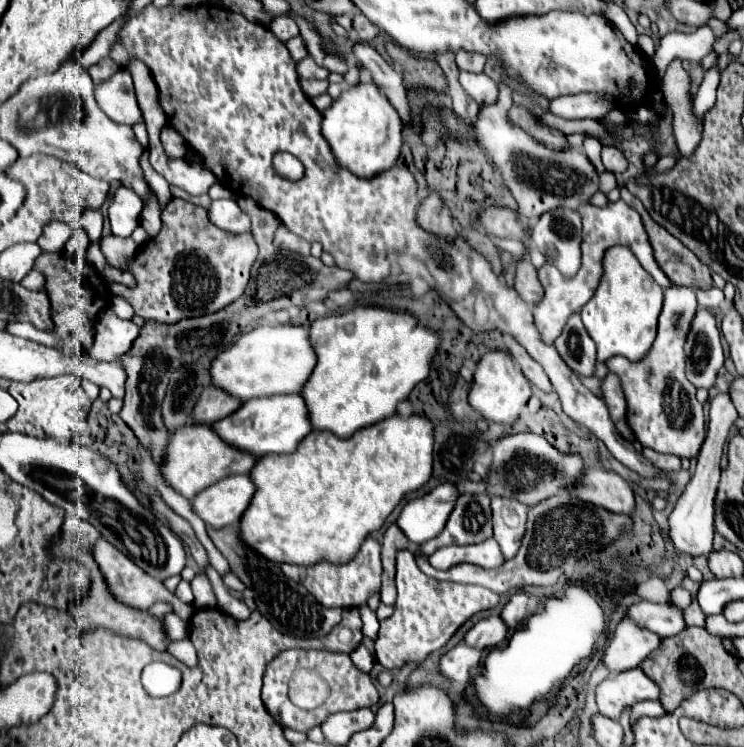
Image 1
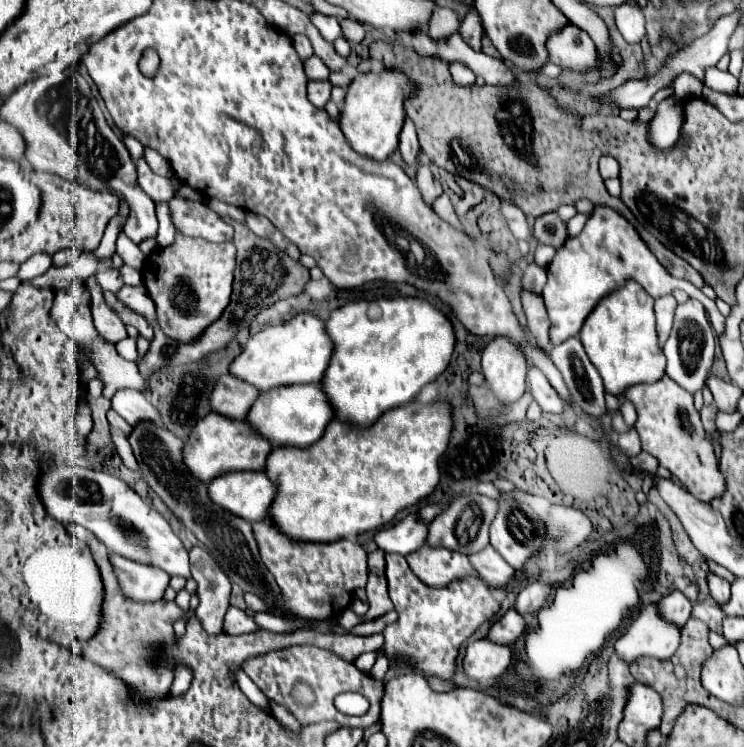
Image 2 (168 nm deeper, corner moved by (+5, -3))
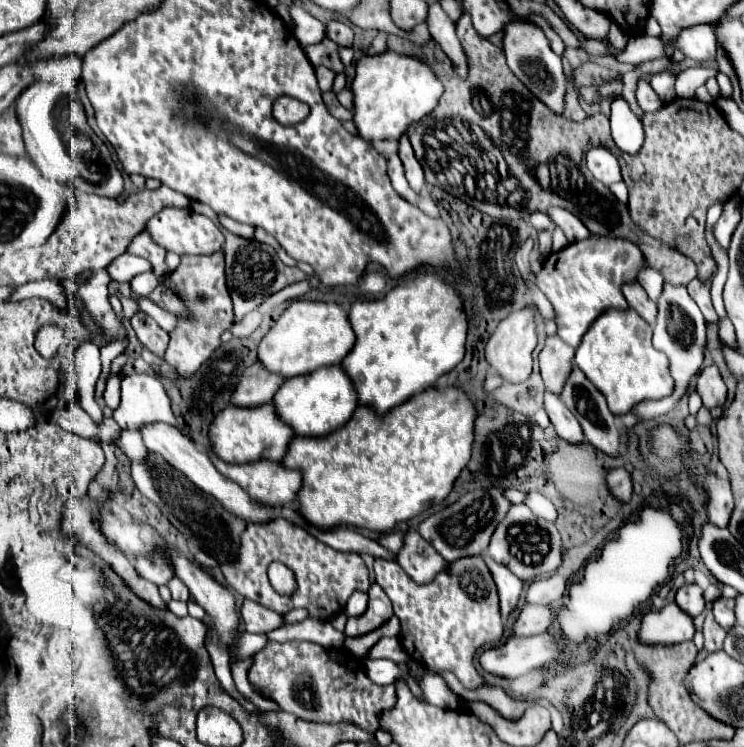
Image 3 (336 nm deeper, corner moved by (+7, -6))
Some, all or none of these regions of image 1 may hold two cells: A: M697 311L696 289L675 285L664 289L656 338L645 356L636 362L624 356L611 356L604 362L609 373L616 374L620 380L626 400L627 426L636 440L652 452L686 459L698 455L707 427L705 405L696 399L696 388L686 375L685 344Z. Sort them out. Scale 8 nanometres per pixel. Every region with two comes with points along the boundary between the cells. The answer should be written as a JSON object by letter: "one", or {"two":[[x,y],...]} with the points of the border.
{"A":"one"}

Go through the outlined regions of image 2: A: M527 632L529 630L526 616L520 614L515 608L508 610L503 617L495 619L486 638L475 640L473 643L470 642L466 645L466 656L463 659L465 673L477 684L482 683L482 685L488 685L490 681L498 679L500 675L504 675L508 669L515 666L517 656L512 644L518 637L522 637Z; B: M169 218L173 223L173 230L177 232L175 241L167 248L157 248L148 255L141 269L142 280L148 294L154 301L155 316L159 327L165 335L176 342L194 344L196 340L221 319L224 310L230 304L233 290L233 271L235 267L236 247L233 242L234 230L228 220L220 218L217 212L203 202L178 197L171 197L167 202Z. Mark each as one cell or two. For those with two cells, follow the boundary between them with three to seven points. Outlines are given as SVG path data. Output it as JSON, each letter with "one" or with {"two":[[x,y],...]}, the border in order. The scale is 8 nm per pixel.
{"A":{"two":[[485,638],[493,642],[511,644]]},"B":{"two":[[177,234],[180,233],[186,237],[203,238],[210,242],[232,242]]}}

